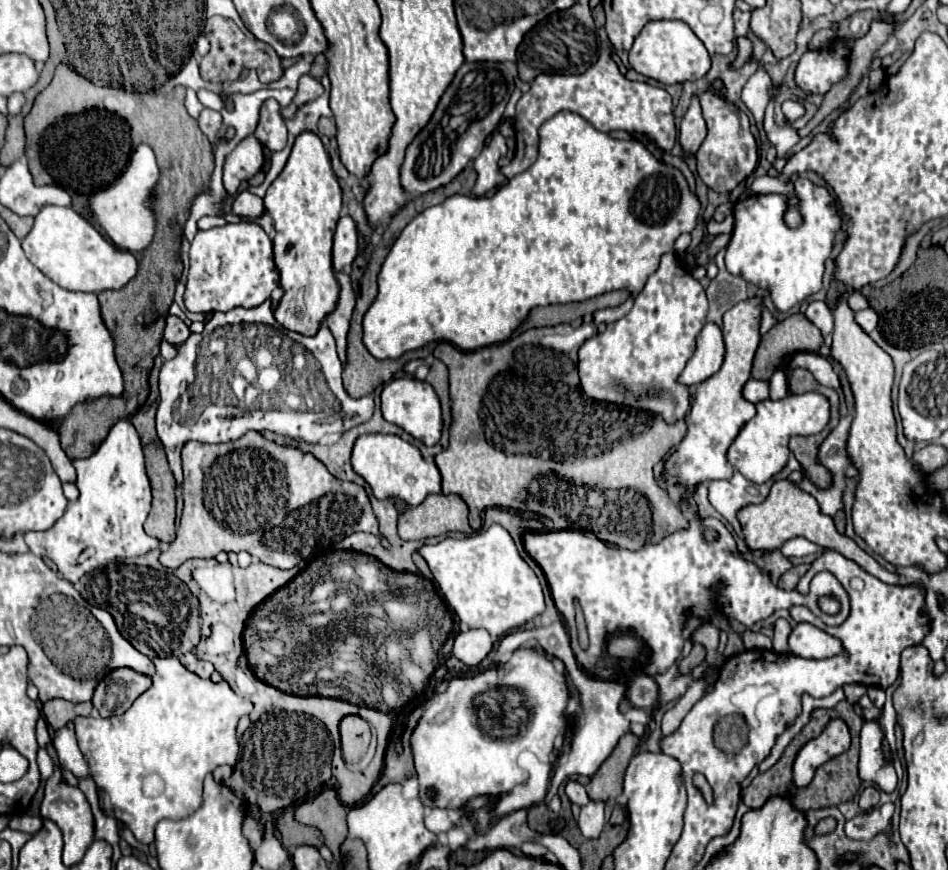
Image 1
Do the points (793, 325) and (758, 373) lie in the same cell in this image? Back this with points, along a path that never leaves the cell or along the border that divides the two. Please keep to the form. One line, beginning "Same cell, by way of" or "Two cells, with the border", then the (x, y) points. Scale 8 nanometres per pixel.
Same cell, by way of (774, 351)

